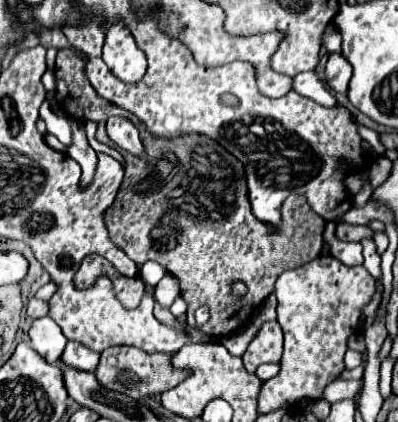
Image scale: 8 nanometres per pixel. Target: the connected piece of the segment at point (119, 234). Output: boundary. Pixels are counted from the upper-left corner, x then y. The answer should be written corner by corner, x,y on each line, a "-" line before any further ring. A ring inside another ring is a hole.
135,119
134,123
141,133
145,155
137,159
121,153
125,159
125,177
117,193
117,201
113,201
113,205
105,211
105,225
109,229
109,237
135,263
141,265
145,261
155,261
167,273
177,277
181,297
187,301
187,323
191,327
197,327
195,311
201,305
207,305
211,319
199,329
211,337
229,335
241,325
245,325
251,311
271,295
277,277
285,269
295,269
321,255
325,219
319,215
309,217
309,205
305,203
305,197
293,193
283,201
279,225
265,225
263,221
257,221
249,209
245,169
227,149
203,135
159,139
147,133
145,125
138,119
-
235,279
247,283
249,287
245,295
247,311
243,311
245,299
235,299
229,295
229,285

